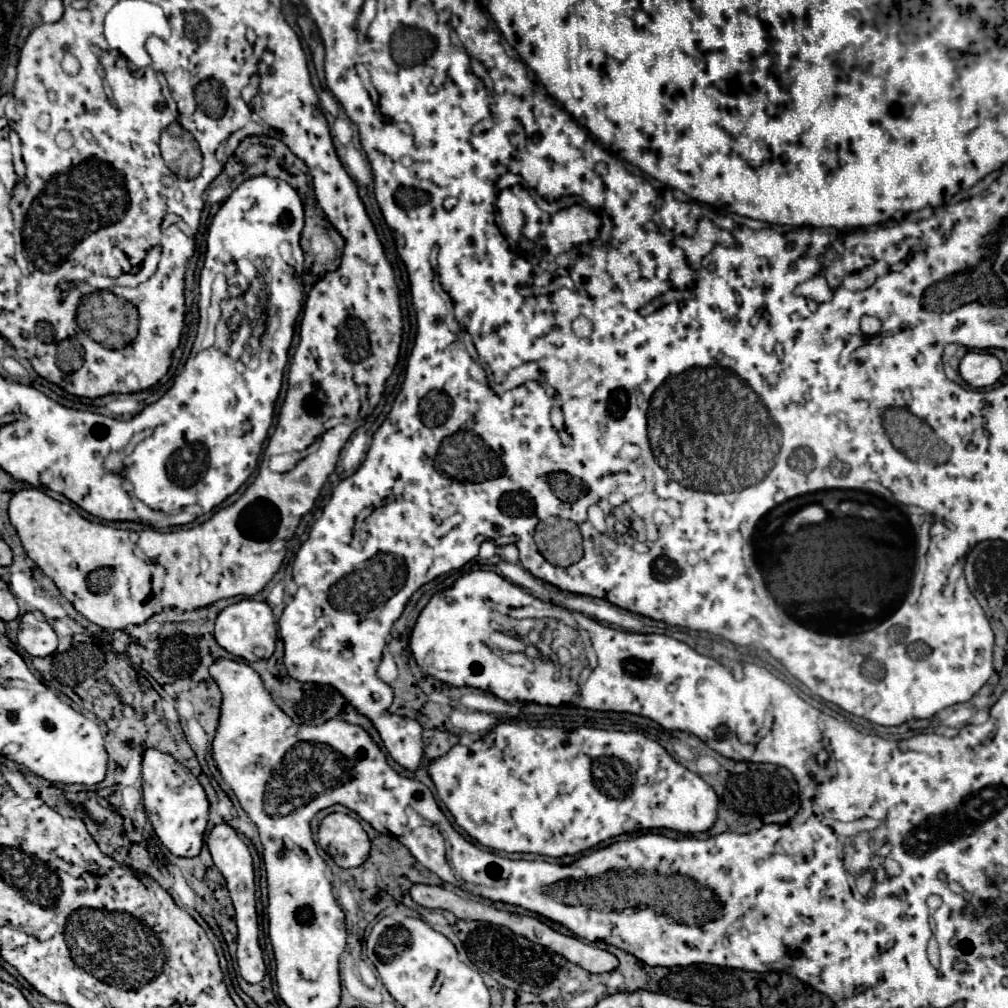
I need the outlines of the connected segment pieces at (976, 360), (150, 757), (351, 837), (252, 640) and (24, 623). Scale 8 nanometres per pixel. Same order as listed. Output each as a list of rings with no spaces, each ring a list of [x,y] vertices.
[[[967,352],[959,364],[963,380],[973,388],[985,388],[999,380],[1001,364],[999,358],[987,352]]]
[[[145,750],[145,754],[142,755],[142,778],[145,810],[159,840],[175,856],[183,858],[197,856],[204,844],[207,812],[209,812],[209,802],[199,780],[173,756],[159,750]]]
[[[329,814],[323,818],[319,826],[319,846],[331,854],[337,866],[341,868],[355,868],[361,866],[369,856],[369,836],[349,814]]]
[[[241,600],[241,602],[227,606],[223,612],[219,612],[215,620],[215,640],[227,652],[247,662],[273,656],[277,642],[277,623],[269,604],[257,602],[257,600]]]
[[[25,614],[19,622],[19,646],[31,656],[49,656],[57,650],[57,634],[37,614]]]

